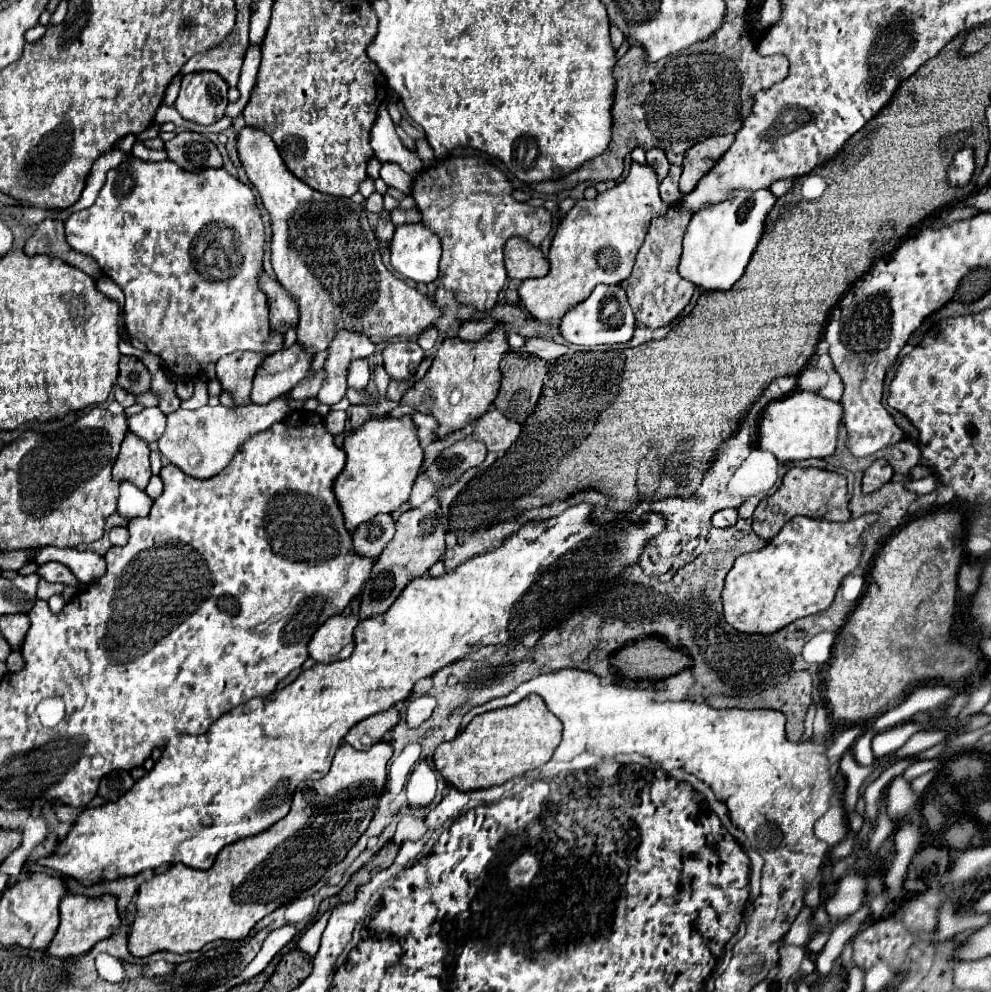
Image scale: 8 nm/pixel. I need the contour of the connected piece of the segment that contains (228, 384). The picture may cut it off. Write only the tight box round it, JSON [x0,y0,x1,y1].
[217,350,265,406]

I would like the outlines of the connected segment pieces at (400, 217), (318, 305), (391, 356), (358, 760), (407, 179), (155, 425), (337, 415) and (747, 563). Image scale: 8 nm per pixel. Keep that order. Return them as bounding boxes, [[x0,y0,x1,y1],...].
[[393,206,421,226],[237,126,443,354],[383,340,425,380],[127,742,393,958],[381,164,413,194],[127,408,165,442],[325,410,347,436],[723,514,879,636]]

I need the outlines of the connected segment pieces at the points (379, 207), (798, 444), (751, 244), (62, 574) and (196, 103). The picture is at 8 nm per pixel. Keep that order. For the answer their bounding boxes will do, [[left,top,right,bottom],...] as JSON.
[[365,192,385,212],[759,390,843,462],[679,188,775,292],[37,562,81,588],[175,72,227,126]]

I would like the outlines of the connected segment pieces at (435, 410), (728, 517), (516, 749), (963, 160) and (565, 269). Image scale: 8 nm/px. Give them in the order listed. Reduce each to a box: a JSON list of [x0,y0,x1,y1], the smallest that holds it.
[[401,324,509,440],[713,508,737,528],[433,694,561,792],[947,148,975,188],[517,164,673,324]]

